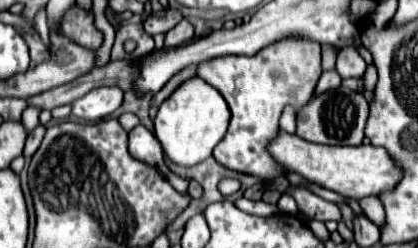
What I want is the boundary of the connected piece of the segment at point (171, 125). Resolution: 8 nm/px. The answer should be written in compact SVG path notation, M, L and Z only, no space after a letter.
M194 76L186 82L182 82L174 94L170 94L158 108L158 114L154 118L154 130L156 138L160 140L164 152L178 164L194 166L208 156L212 156L214 146L224 138L228 130L230 110L224 102L222 94L208 82L204 82L200 76Z

